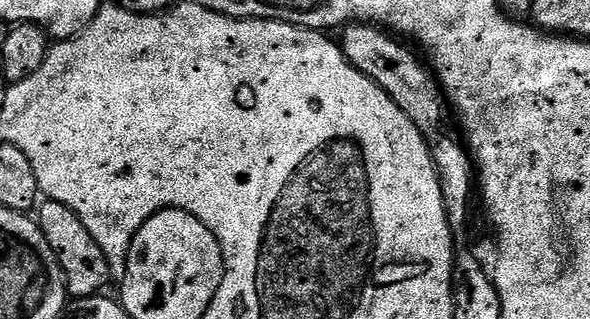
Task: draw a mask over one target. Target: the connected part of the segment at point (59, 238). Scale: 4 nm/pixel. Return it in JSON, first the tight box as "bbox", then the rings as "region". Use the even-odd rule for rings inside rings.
{"bbox":[37,200,109,299],"region":[[[50,200],[44,201],[38,207],[37,221],[45,240],[49,240],[53,252],[59,258],[68,295],[72,299],[96,297],[102,291],[99,289],[107,282],[109,267],[101,248],[97,248],[97,240],[89,236],[85,224],[81,224],[79,217],[69,208],[65,208],[65,204]]]}

